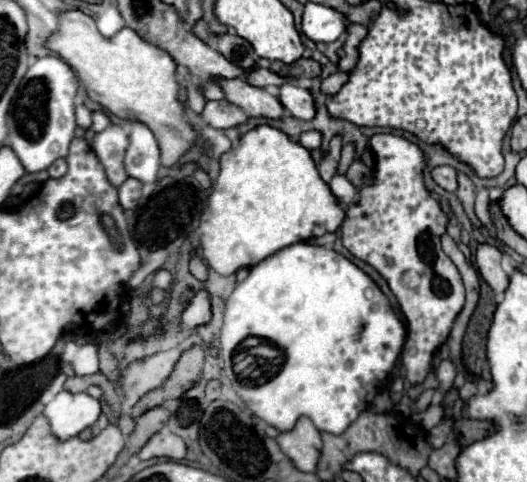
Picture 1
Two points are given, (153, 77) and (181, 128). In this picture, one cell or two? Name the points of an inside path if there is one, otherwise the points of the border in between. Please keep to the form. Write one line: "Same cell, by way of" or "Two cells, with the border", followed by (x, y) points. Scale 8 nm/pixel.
Same cell, by way of (161, 103)

